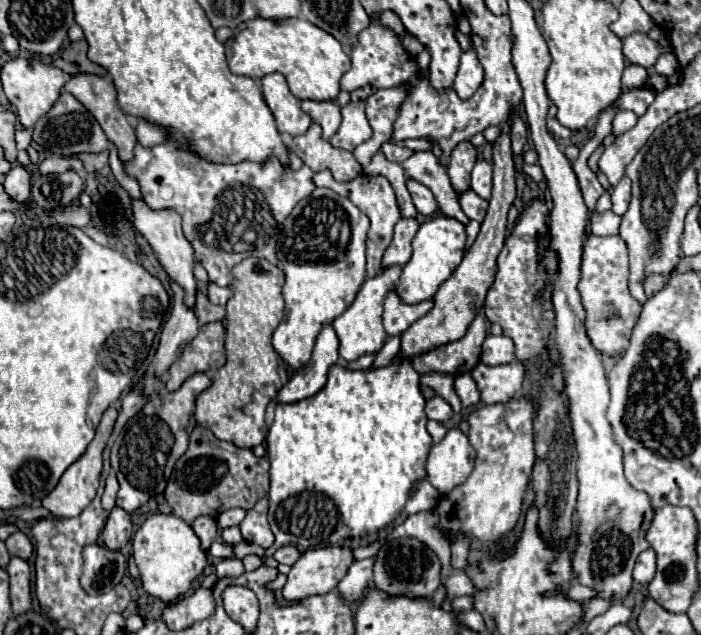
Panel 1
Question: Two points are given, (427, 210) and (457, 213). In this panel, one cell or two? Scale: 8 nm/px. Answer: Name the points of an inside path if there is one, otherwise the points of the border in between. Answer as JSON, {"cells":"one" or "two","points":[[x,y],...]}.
{"cells":"two","points":[[407,179],[420,182],[421,184],[427,186],[427,188],[429,188],[431,192],[433,192],[438,204],[439,214]]}

